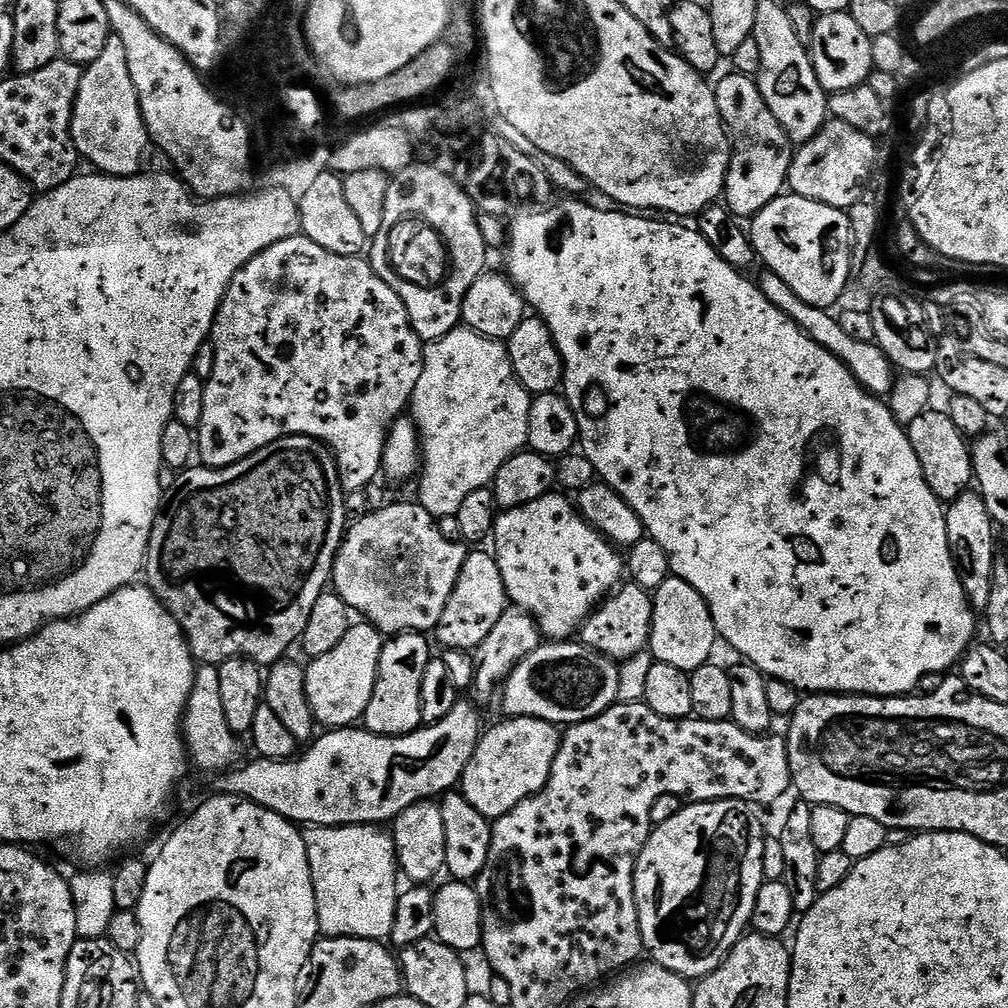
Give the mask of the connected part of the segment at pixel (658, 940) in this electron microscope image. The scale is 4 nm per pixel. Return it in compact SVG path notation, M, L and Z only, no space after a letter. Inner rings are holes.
M705 800L681 807L680 812L674 814L674 818L670 818L670 822L662 822L653 827L651 834L648 835L646 846L636 859L636 873L634 874L634 898L638 910L640 933L644 939L644 952L652 955L649 956L651 963L661 964L666 970L684 977L689 982L698 982L712 973L728 957L730 950L740 941L741 936L749 931L754 914L754 898L758 898L758 890L765 881L762 874L762 850L766 833L764 833L764 824L756 812L759 811L747 800Z

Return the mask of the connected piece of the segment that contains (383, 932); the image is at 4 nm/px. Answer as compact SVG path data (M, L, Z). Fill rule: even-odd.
M347 824L341 828L308 826L303 834L314 882L320 936L387 941L394 926L398 895L396 847L391 835L367 824Z

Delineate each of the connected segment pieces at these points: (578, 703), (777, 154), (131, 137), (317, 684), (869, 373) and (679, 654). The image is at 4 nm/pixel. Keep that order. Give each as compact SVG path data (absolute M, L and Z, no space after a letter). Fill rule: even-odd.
M579 639L544 642L534 654L522 658L522 662L504 681L502 700L509 717L529 716L545 720L557 726L571 726L578 722L586 722L598 714L602 714L618 701L618 682L620 681L620 664L604 656L598 650L581 644Z
M731 75L714 84L718 110L732 142L732 161L726 174L723 199L733 214L751 218L785 191L794 145L786 130L782 130L778 118L770 114L770 106L766 106L766 98L762 98L759 83L751 76Z
M109 36L102 54L98 54L98 58L94 58L94 62L83 69L76 105L72 111L72 140L76 144L77 153L83 159L85 156L96 167L93 169L97 173L106 176L135 176L141 171L140 163L144 160L144 151L150 148L150 137L142 118L140 99L130 78L130 66L126 62L126 46L122 46L122 38Z
M367 622L353 623L352 629L330 650L330 654L315 657L307 665L306 698L317 725L325 729L351 728L363 717L366 706L374 694L374 682L378 674L378 662L384 649L385 637Z
M767 270L761 271L761 273L760 280L758 279L760 293L774 307L789 316L808 337L814 342L818 342L818 346L830 350L830 354L834 354L840 359L867 392L881 398L891 397L892 387L896 385L898 379L898 372L888 360L888 355L880 349L879 344L857 342L855 338L850 338L846 335L846 330L842 330L839 319L835 315L831 316L833 313L829 309L810 306L810 302L802 302L802 298L798 298L798 294L794 294L794 290L790 290L790 286L786 286L786 282L782 282L782 278L778 278L778 274Z
M669 576L652 597L654 618L650 651L655 663L678 666L678 670L691 674L713 659L718 637L714 618L698 590L676 576Z

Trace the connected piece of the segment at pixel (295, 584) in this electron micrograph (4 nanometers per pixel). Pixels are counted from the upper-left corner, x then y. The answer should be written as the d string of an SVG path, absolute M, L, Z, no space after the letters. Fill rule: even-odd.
M284 436L278 442L225 468L189 466L177 475L172 491L167 493L166 503L156 513L148 543L146 583L184 631L188 648L201 665L218 666L223 660L241 656L261 666L271 666L285 659L292 647L297 647L301 634L306 630L306 622L310 622L310 610L314 610L314 602L318 602L320 595L329 587L336 552L344 541L344 499L346 493L344 485L340 483L340 471L336 468L332 449L309 436Z

